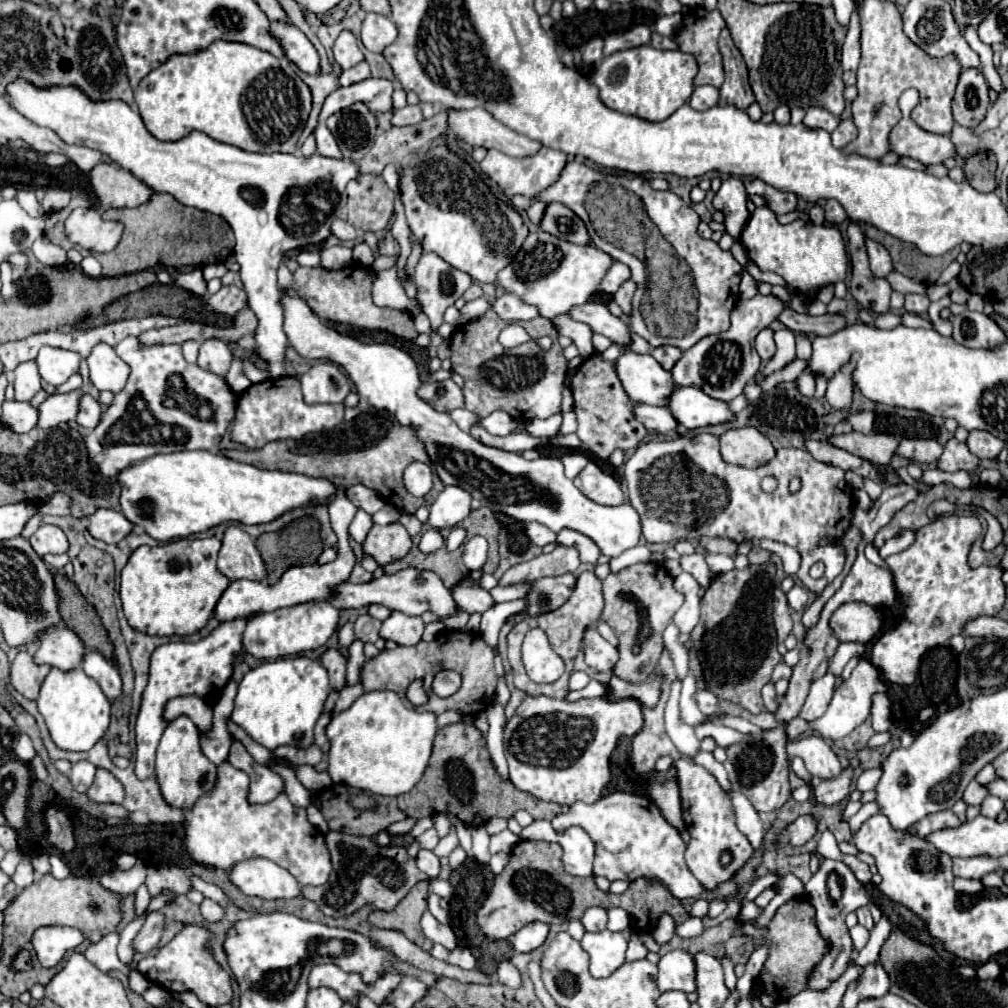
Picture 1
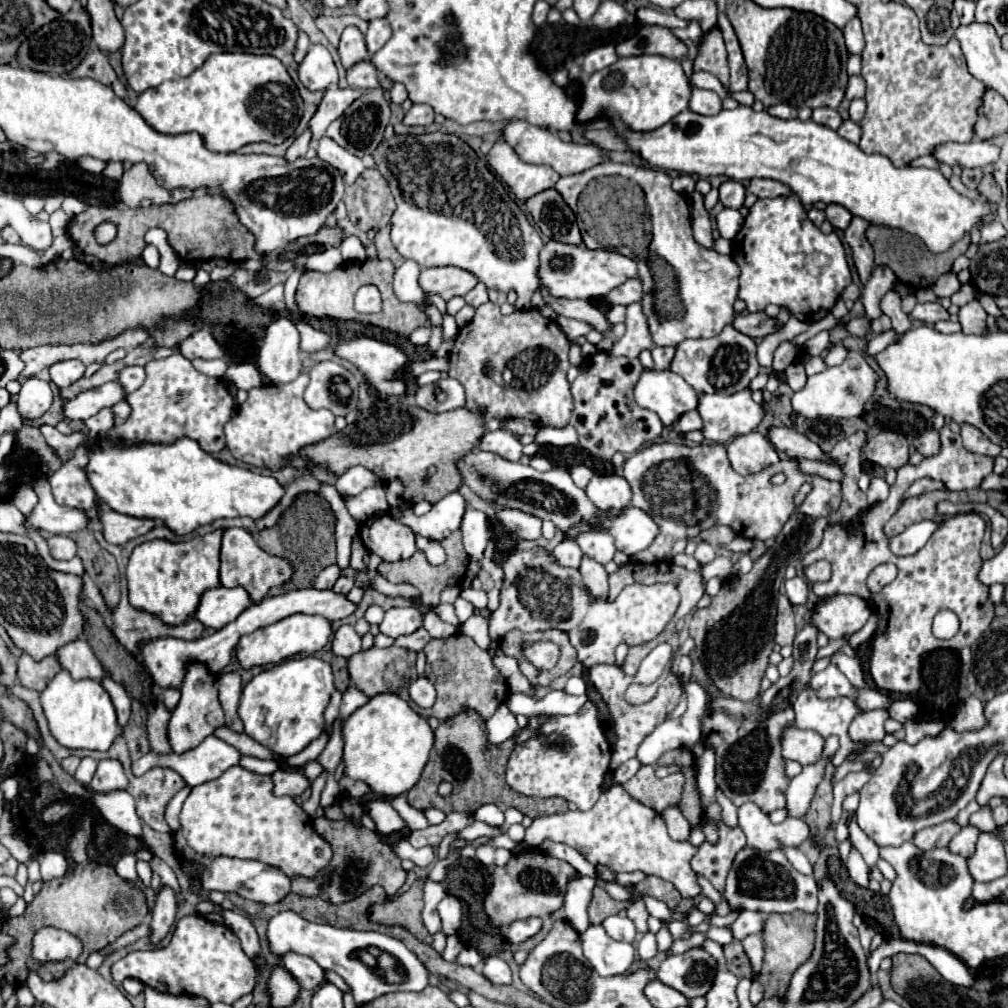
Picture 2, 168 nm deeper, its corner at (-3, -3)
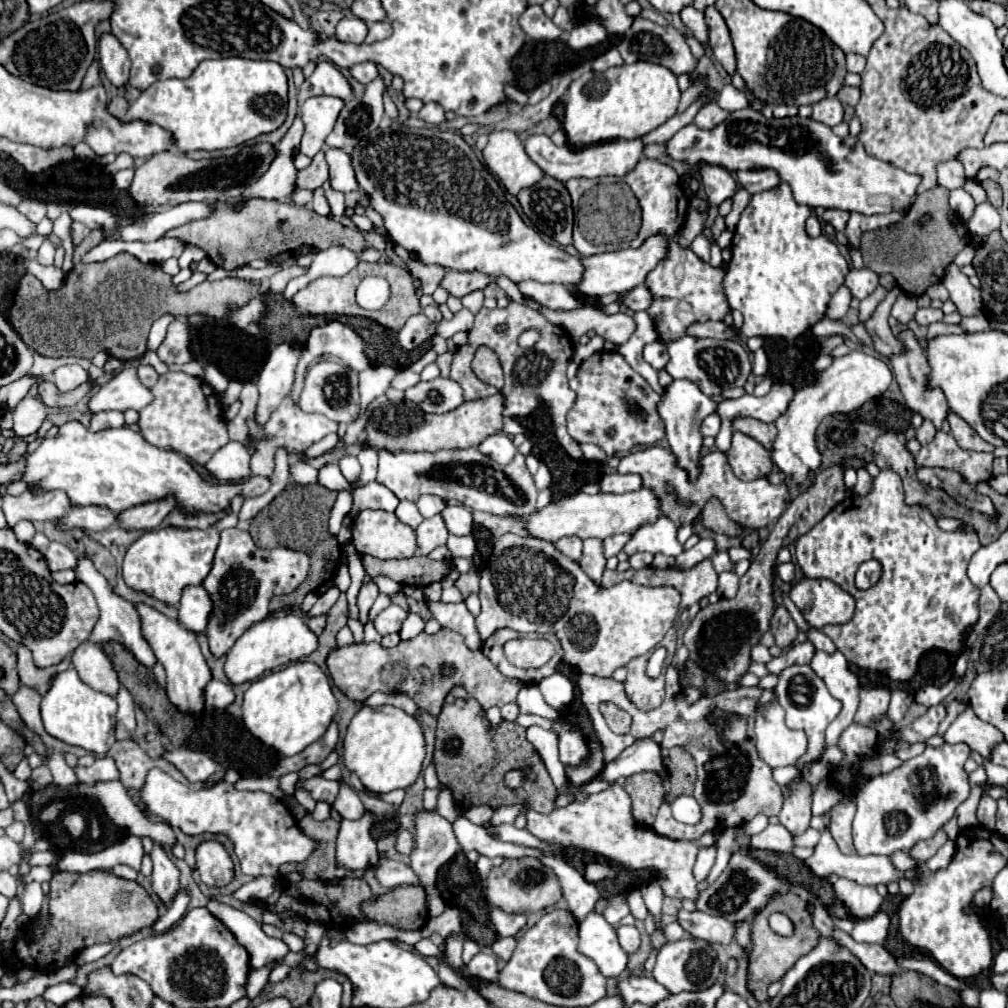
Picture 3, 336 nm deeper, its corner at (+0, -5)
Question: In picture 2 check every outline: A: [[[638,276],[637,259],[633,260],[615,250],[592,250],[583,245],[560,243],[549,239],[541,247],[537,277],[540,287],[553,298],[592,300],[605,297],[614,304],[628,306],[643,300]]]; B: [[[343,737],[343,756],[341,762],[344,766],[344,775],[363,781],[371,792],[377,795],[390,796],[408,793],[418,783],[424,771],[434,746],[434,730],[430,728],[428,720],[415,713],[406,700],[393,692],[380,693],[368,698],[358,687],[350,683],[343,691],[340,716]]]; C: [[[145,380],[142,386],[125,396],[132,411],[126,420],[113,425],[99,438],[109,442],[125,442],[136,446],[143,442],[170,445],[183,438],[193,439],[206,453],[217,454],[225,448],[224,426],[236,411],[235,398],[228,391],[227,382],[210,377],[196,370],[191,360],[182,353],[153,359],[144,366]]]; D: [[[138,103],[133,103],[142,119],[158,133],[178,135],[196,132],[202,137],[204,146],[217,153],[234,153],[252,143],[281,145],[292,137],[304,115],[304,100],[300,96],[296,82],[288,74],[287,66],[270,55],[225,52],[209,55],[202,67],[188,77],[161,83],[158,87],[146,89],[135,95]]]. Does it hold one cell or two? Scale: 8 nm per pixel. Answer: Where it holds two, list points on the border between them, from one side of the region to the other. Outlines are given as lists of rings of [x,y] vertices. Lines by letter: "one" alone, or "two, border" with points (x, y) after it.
A: two, border (636, 277), (633, 276), (624, 280), (612, 288), (605, 296)
B: two, border (369, 699), (356, 708), (345, 719), (343, 724)
C: one
D: one

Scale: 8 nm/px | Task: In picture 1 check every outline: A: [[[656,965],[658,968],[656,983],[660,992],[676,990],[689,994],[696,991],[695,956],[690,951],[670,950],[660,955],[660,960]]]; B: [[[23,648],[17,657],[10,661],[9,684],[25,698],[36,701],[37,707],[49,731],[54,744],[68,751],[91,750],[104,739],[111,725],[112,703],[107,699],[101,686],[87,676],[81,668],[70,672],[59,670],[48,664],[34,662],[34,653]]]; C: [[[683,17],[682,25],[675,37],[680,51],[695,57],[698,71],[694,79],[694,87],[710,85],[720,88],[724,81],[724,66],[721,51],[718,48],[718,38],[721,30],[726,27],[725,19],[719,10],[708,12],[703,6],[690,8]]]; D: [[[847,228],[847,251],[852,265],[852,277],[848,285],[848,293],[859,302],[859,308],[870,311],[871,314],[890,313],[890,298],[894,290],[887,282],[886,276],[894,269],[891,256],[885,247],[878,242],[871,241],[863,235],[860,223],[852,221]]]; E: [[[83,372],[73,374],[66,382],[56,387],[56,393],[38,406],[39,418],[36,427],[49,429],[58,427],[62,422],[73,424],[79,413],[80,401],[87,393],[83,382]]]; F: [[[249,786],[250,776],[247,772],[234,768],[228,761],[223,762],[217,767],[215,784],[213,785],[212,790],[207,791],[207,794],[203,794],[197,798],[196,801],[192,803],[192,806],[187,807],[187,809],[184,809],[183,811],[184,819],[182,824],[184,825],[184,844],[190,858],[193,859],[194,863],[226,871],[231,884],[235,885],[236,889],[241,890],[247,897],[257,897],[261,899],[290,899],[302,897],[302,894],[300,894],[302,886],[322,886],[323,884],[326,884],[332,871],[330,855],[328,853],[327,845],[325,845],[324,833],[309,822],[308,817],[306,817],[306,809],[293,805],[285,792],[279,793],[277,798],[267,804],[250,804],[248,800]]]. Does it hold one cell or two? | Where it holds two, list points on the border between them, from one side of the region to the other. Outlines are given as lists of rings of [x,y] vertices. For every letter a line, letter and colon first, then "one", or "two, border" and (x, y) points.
A: one
B: two, border (52, 667), (41, 683), (36, 701)
C: one
D: two, border (866, 238), (865, 249), (870, 271), (875, 276), (885, 279)
E: two, border (83, 388), (69, 391), (56, 393)
F: two, border (226, 871), (236, 861), (257, 856), (266, 857), (284, 868), (301, 886)

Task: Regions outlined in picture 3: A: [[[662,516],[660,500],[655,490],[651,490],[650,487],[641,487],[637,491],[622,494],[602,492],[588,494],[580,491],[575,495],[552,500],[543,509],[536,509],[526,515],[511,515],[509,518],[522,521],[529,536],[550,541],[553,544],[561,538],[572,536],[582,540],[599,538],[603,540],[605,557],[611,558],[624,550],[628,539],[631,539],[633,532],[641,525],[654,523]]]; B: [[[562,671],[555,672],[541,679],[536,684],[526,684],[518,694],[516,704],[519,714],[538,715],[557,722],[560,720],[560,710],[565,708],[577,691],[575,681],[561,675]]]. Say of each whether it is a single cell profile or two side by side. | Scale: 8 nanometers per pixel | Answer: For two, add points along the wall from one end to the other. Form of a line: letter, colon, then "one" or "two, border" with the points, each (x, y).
A: two, border (631, 534), (610, 534), (603, 540)
B: two, border (536, 684), (542, 698), (558, 711)

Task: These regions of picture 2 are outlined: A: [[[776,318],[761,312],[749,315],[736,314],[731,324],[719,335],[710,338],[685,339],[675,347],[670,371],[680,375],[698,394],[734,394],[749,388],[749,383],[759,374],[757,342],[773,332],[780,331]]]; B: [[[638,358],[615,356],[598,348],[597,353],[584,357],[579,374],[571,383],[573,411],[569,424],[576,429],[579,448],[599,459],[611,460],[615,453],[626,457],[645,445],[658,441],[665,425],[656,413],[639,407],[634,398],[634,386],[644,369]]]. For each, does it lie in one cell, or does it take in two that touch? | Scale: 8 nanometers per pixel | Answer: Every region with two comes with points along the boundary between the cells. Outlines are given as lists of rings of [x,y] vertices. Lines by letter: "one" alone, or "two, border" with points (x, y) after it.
A: two, border (730, 324), (744, 332), (757, 341)
B: one

